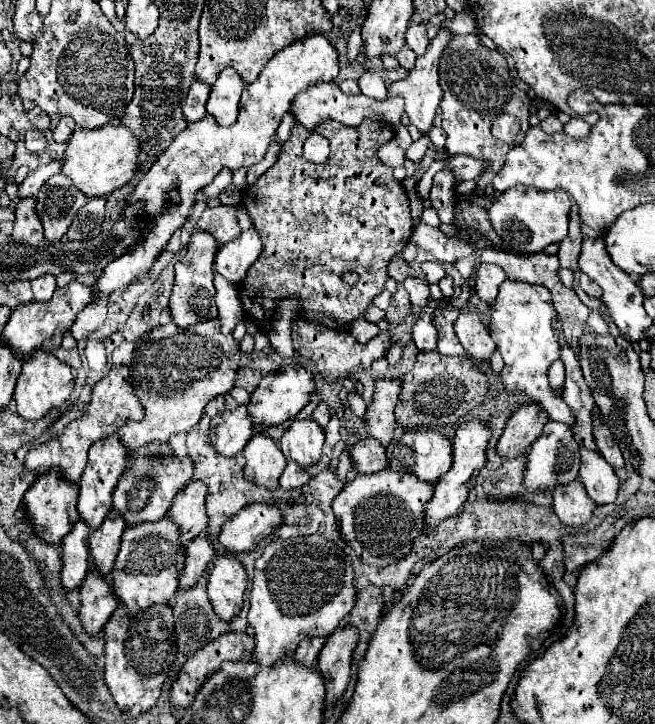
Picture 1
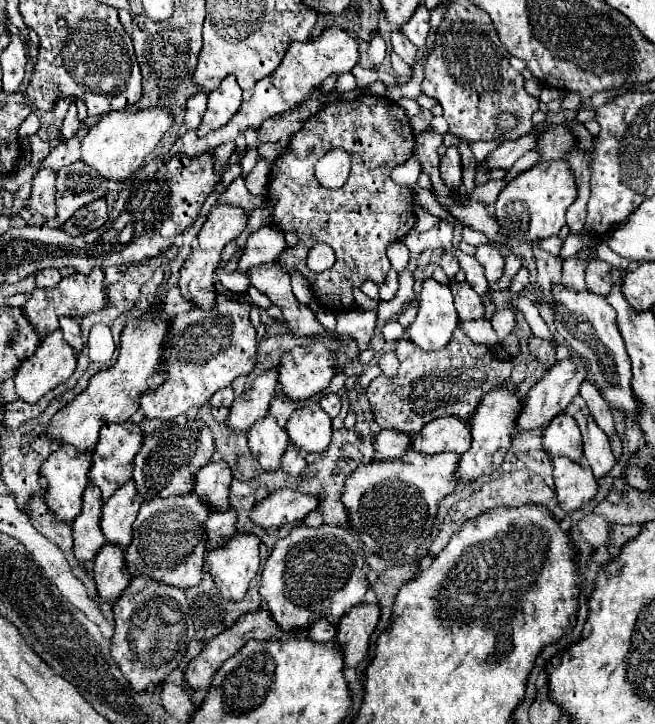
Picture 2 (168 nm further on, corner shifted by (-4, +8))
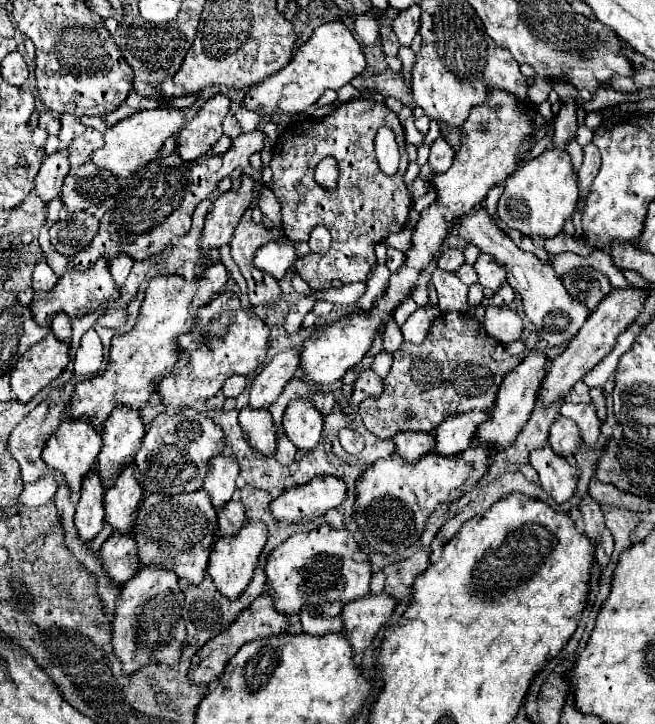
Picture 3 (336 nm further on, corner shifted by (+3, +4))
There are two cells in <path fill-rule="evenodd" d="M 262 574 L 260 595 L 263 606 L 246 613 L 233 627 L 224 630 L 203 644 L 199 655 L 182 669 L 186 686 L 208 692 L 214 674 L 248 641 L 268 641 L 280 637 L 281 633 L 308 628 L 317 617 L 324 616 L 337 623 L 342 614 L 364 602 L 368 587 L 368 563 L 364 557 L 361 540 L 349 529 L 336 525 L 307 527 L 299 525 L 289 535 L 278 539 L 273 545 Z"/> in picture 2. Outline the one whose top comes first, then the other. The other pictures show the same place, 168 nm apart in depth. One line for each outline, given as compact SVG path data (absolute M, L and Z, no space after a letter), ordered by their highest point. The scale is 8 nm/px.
M299 525L290 531L289 535L278 539L273 545L262 574L260 595L263 607L268 609L276 621L281 633L294 632L308 628L317 617L324 616L328 621L337 623L342 614L352 607L364 602L364 593L368 587L368 563L364 557L361 540L349 529L342 529L336 525L321 525L321 527L307 527Z
M260 606L256 611L246 613L240 617L239 621L236 621L233 627L224 630L222 633L216 635L216 637L210 639L208 642L203 644L203 649L199 652L199 655L192 658L188 662L187 667L182 669L181 673L184 673L186 681L184 682L186 686L191 689L199 690L203 689L208 692L210 685L213 681L214 674L218 672L218 669L222 667L227 659L230 659L237 651L242 649L248 641L258 640L258 641L268 641L275 640L275 638L280 637L281 629L279 628L276 621L272 618L272 614L268 609Z

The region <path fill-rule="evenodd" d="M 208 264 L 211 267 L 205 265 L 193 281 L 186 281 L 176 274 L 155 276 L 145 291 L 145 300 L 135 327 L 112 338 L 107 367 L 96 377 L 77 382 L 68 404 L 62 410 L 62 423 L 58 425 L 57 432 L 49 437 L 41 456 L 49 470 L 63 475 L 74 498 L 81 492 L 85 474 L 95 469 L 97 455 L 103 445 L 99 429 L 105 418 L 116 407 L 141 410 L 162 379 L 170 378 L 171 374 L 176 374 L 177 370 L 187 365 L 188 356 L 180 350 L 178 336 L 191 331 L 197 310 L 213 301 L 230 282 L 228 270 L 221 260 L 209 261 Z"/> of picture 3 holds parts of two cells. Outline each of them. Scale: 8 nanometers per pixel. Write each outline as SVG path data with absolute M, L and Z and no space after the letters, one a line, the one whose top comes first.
M221 260L209 261L211 267L203 267L201 274L193 281L186 281L176 274L155 276L145 291L141 311L135 327L111 340L107 367L92 379L84 378L73 390L62 420L87 420L95 428L102 428L105 418L116 407L141 410L155 393L157 384L164 378L176 374L188 362L188 356L180 350L177 339L187 333L196 322L197 310L213 301L230 282L230 275Z
M62 420L62 423L58 425L57 432L49 437L45 448L42 449L41 459L49 470L63 475L72 496L75 498L81 492L85 474L89 470L95 469L97 455L101 452L102 445L100 430L90 425L87 420Z

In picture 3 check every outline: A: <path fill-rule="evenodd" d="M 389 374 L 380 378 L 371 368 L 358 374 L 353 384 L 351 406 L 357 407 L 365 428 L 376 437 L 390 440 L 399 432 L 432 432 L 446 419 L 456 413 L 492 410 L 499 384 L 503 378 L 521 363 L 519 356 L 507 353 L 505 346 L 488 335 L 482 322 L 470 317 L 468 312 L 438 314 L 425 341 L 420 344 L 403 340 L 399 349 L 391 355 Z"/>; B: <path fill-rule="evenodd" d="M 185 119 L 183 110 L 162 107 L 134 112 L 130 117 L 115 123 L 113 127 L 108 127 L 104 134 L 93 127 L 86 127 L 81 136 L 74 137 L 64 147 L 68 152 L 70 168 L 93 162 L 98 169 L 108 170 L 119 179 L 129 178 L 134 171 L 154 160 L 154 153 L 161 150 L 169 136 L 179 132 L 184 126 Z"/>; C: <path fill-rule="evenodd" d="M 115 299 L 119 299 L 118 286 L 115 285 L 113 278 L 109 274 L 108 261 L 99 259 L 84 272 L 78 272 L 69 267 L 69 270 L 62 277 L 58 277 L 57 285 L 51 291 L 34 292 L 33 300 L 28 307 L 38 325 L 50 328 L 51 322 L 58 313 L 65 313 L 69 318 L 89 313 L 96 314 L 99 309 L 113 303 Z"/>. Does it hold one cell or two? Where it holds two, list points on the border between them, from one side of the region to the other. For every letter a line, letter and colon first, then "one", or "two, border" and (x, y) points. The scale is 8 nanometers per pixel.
A: two, border (382, 378), (383, 388), (380, 394), (376, 397), (367, 396), (356, 406)
B: two, border (103, 134), (103, 143), (89, 156), (90, 161)
C: one

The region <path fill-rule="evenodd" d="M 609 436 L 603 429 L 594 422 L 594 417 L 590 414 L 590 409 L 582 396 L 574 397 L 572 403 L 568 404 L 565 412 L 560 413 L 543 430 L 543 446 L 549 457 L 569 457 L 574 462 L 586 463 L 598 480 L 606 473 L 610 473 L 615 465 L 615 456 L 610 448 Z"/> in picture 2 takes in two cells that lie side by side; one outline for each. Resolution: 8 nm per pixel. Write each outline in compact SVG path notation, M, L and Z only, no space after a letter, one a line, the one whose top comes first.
M576 395L565 412L577 421L583 440L582 459L594 477L598 480L606 473L610 473L615 465L615 456L610 448L609 436L594 422L594 417L582 396Z
M563 412L543 430L543 446L549 457L569 457L582 462L583 440L577 421Z

